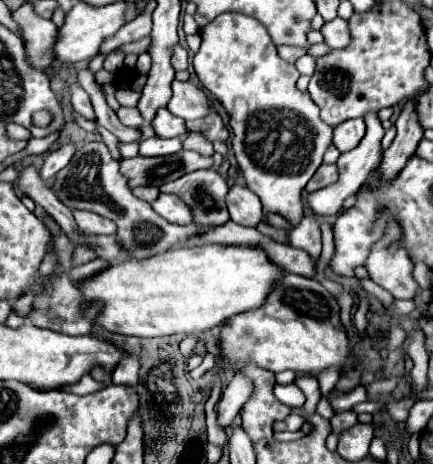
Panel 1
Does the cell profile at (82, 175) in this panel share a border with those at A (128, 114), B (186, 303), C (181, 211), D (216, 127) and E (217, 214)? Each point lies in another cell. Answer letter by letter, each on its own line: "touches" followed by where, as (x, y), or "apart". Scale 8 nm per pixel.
A: apart
B: touches (152, 255)
C: touches (166, 219)
D: apart
E: touches (200, 224)

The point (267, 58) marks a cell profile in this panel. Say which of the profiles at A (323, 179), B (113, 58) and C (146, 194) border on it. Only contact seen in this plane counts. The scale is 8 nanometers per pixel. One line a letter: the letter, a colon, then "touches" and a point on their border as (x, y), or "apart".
A: touches (311, 176)
B: apart
C: apart

